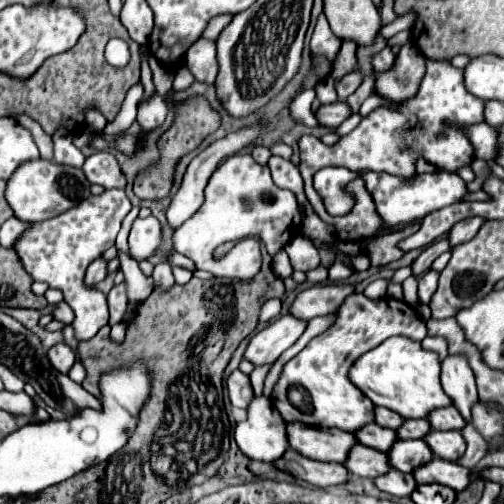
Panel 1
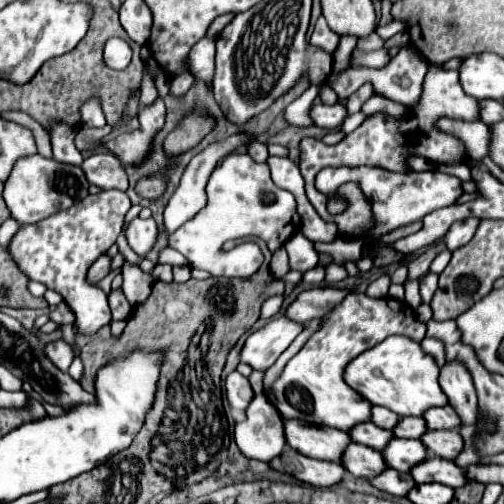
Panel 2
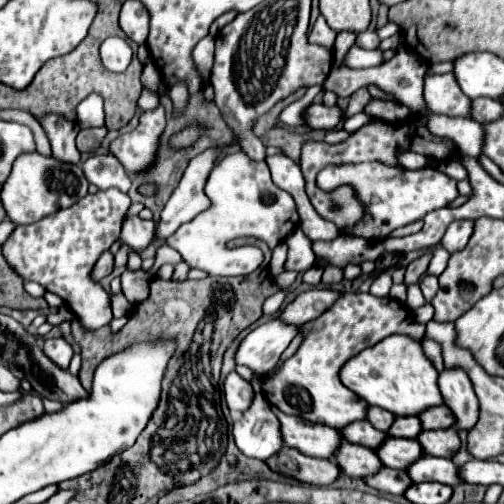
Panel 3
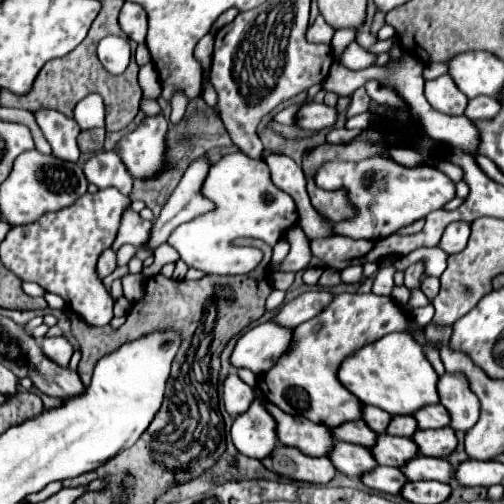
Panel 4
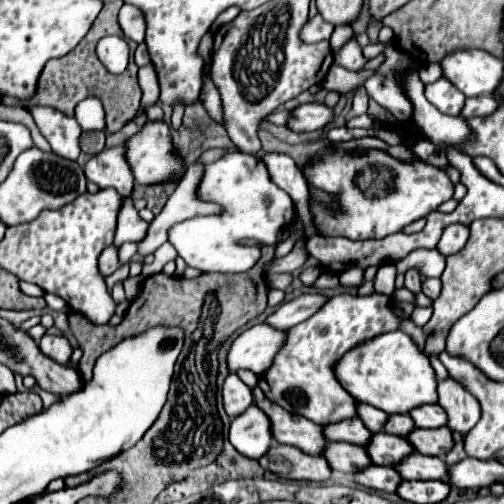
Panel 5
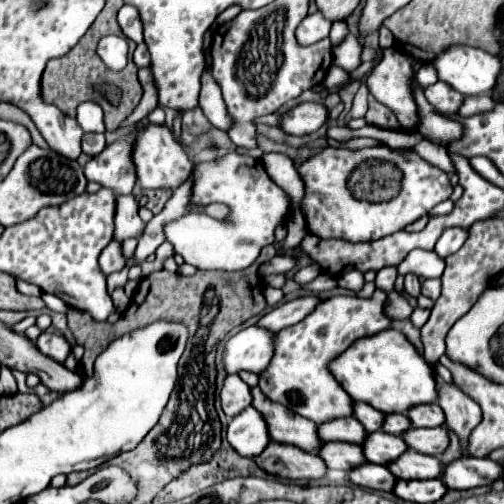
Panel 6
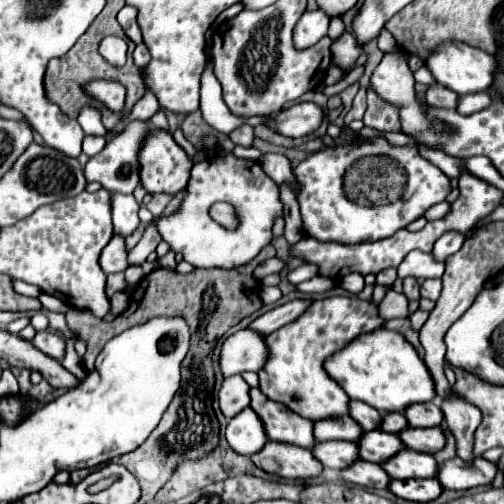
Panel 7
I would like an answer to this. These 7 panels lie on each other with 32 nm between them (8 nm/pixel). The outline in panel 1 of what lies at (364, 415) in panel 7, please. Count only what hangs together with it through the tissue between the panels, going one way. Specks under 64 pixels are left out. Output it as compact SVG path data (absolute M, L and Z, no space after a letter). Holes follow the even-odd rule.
M376 406L376 424L384 426L384 428L400 428L400 424L404 424L404 418L398 416L396 412L388 410L388 408L382 408L382 406Z

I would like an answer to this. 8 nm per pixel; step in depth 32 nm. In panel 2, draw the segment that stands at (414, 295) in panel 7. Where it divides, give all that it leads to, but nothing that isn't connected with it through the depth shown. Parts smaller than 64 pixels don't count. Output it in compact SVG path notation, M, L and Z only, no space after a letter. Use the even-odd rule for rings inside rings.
M438 242L438 244L432 244L430 248L426 248L416 260L412 260L412 262L408 264L408 270L410 270L408 278L414 278L414 280L422 278L424 272L430 270L432 260L434 260L434 258L438 256L438 252L442 252L442 250L446 250L446 244L444 244L444 242Z

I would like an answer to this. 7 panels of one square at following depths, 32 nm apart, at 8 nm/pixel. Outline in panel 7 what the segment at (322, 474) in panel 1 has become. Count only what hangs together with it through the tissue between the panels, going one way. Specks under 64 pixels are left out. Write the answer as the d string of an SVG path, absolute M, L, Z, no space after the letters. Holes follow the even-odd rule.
M268 440L266 446L250 458L264 472L290 480L316 478L324 472L324 466L320 466L320 460L316 460L316 456L310 450L272 440Z

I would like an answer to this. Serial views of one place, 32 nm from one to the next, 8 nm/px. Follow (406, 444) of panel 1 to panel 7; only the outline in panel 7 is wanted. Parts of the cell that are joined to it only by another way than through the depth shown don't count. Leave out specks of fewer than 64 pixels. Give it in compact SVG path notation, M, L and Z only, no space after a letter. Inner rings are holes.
M372 430L372 432L364 432L358 448L362 460L384 464L384 460L390 460L392 456L396 456L396 452L404 450L404 442L398 440L396 434Z

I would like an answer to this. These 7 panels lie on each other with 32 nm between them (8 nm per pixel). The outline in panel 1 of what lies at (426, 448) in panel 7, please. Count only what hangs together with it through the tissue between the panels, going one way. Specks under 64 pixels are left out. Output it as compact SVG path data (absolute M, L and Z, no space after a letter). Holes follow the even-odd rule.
M432 430L424 438L424 442L428 442L434 456L438 456L442 460L450 460L450 462L458 462L458 458L466 450L466 440L462 438L462 434L458 430L450 430L450 432Z

